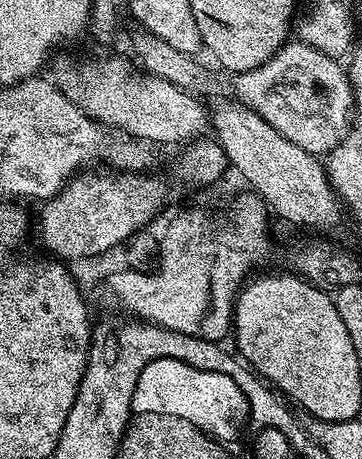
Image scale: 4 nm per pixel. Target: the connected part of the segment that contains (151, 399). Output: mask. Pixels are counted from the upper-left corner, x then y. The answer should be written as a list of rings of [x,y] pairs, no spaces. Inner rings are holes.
[[[157,358],[141,371],[133,390],[131,409],[139,414],[165,413],[188,419],[221,443],[228,443],[244,430],[250,413],[245,391],[231,377],[201,370],[188,360],[177,358]]]

